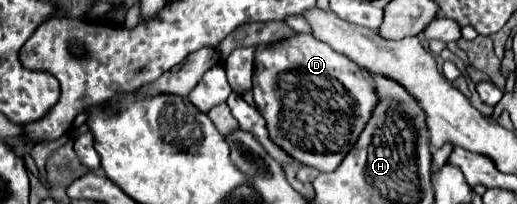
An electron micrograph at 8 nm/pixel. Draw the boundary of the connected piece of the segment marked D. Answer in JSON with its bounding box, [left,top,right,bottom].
[254,34,380,172]

